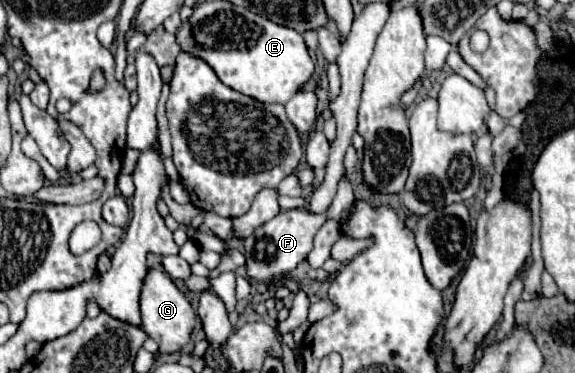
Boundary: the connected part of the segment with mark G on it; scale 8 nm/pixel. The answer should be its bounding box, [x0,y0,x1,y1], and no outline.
[140,269,196,355]

